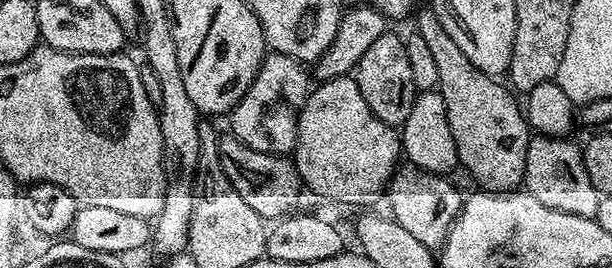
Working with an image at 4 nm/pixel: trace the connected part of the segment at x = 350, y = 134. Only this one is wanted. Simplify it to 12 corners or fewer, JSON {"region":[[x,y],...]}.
{"region":[[356,79],[318,83],[291,153],[302,185],[341,204],[386,191],[398,129]]}

